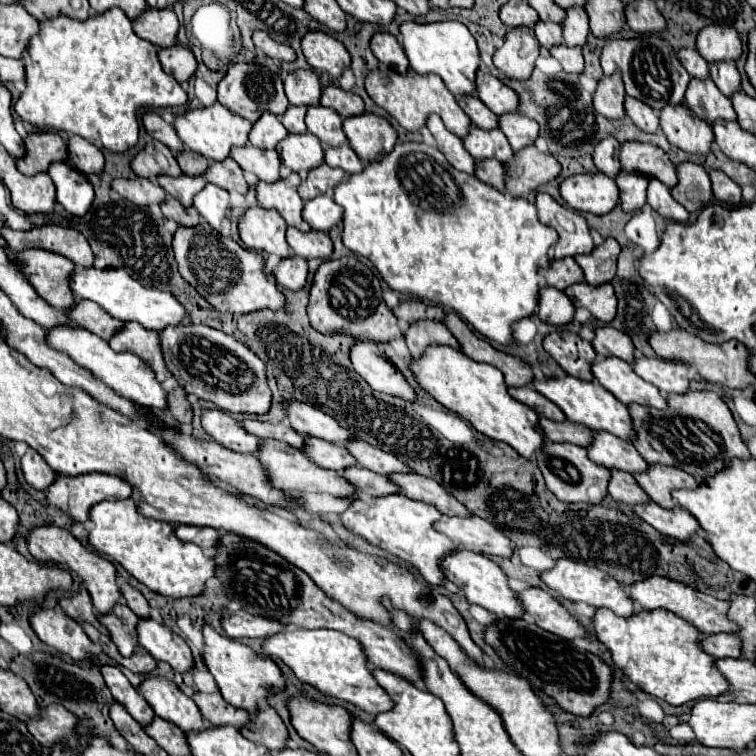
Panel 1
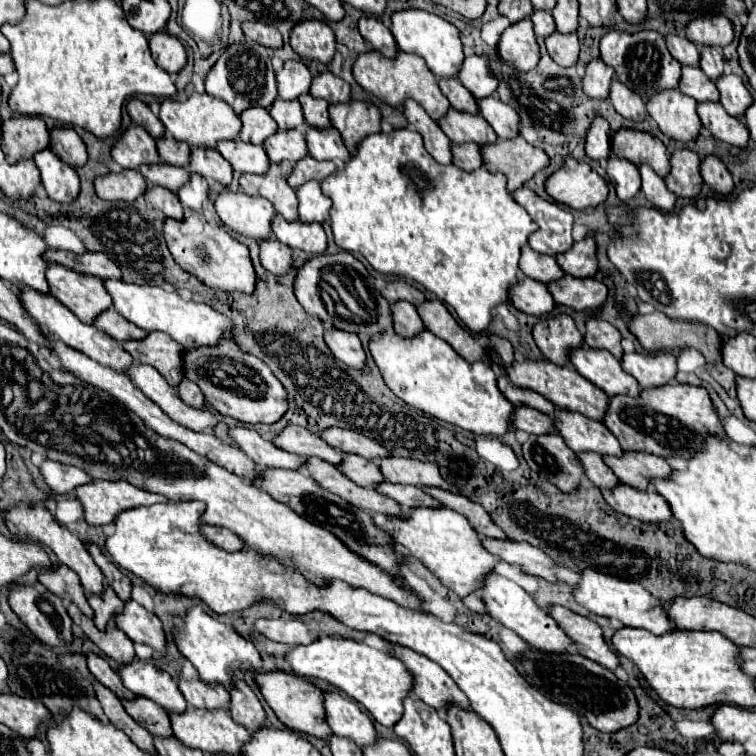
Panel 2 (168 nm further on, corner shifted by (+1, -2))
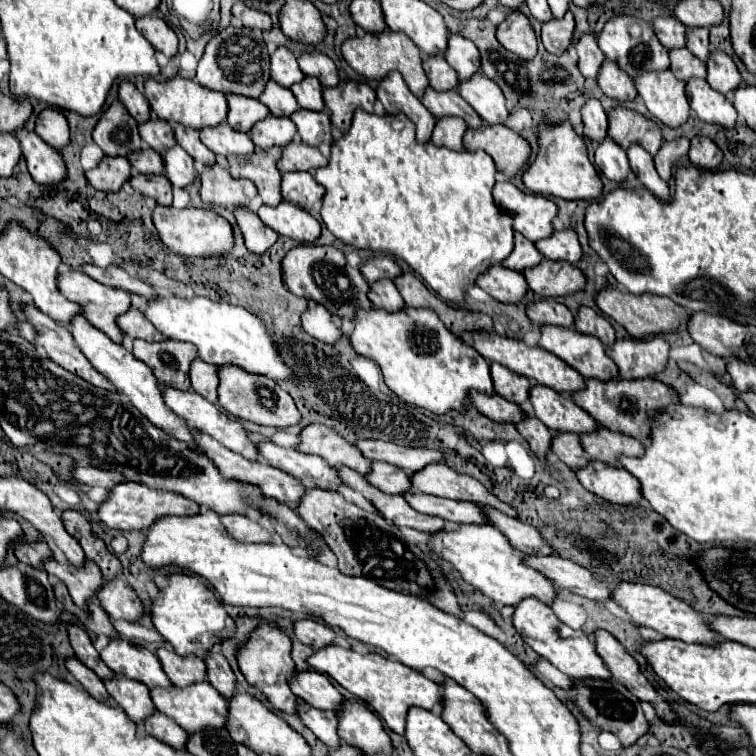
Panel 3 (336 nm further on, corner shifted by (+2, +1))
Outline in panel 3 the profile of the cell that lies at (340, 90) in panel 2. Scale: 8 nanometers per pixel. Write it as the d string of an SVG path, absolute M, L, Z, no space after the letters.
M300 52L298 64L306 76L316 76L322 86L336 86L340 82L336 64L322 52Z

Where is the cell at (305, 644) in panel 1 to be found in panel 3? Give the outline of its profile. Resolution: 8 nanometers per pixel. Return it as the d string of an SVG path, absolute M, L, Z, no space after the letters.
M328 646L318 650L308 658L308 664L334 678L342 688L364 700L366 704L372 706L372 710L386 722L386 726L396 732L404 734L406 726L406 714L408 708L420 706L426 710L434 710L438 704L442 704L442 690L436 682L428 680L422 672L412 670L400 662L394 662L390 658L384 658L380 654L358 654L352 648L342 648L342 646Z

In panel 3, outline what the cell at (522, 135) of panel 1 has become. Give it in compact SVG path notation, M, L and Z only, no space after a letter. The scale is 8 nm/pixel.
M482 72L470 76L470 80L458 82L458 94L478 112L486 124L504 124L508 118L504 94L494 80L488 80Z

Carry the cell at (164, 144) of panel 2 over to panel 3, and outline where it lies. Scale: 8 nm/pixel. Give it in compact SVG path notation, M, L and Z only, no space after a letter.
M152 118L144 124L138 124L138 130L140 130L140 136L146 142L146 146L150 146L156 152L164 152L164 148L170 148L176 144L174 130L166 120Z

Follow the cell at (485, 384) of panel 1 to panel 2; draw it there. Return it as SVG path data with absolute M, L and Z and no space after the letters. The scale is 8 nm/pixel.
M431 331L401 339L399 335L379 335L369 343L369 351L381 369L389 389L415 409L453 423L475 435L505 437L513 429L515 407L497 387L497 377L487 363L467 363L455 349Z

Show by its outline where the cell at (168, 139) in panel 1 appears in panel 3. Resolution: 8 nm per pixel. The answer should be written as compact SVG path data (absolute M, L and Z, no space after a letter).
M122 80L120 82L118 96L124 102L124 106L128 108L128 112L132 114L132 118L136 118L138 122L150 120L150 106L148 106L148 102L146 102L146 98L138 92L138 88L130 80Z

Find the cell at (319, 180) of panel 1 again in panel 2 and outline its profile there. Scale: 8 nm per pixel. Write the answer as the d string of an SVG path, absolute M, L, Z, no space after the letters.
M305 157L301 159L299 163L295 163L295 169L291 173L291 177L287 179L287 183L297 189L301 187L301 183L307 183L307 181L323 181L327 179L333 171L335 171L335 163L333 161L317 161L313 157Z

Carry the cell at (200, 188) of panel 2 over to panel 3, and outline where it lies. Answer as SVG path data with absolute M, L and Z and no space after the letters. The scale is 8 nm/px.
M178 144L168 148L162 154L162 160L164 160L164 174L170 176L170 182L174 188L184 188L194 182L196 178L194 160L188 156L184 148L180 148Z

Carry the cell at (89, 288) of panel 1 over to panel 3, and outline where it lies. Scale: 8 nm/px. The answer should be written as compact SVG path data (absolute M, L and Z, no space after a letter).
M158 296L148 302L144 314L168 338L194 344L198 348L198 356L208 364L214 366L232 364L244 368L246 372L262 374L276 382L292 380L300 384L298 378L290 372L290 368L284 364L272 336L266 330L266 324L246 308L224 302L212 302L208 298L182 300L182 298Z

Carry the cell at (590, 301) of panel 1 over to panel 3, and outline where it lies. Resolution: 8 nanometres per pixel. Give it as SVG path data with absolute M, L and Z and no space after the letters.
M544 258L538 266L522 270L522 276L526 278L532 292L550 298L550 296L568 296L580 288L584 288L586 278L584 274L568 264L568 262L554 262Z

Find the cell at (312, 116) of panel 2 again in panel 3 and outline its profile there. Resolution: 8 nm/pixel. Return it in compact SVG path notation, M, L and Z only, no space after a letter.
M306 76L300 84L292 84L290 88L302 108L308 110L324 110L324 100L322 100L322 86L316 78Z

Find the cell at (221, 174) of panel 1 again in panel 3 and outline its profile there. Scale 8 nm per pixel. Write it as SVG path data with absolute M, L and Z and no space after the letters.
M180 124L174 126L174 136L176 136L176 142L198 162L198 164L214 164L214 152L208 150L200 138L198 138L198 132L194 128L180 128Z

